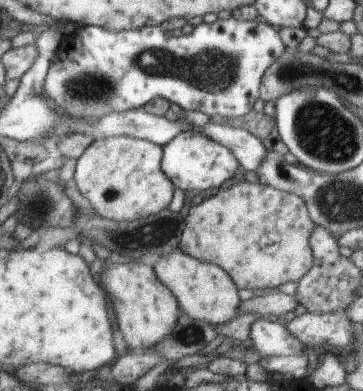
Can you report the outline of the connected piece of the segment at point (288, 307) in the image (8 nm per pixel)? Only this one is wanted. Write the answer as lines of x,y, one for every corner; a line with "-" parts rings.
278,289
271,295
257,293
253,299
242,302
239,307
239,315
243,313
260,314
266,318
269,315
283,317
286,313
294,311
299,303
294,295
286,295

